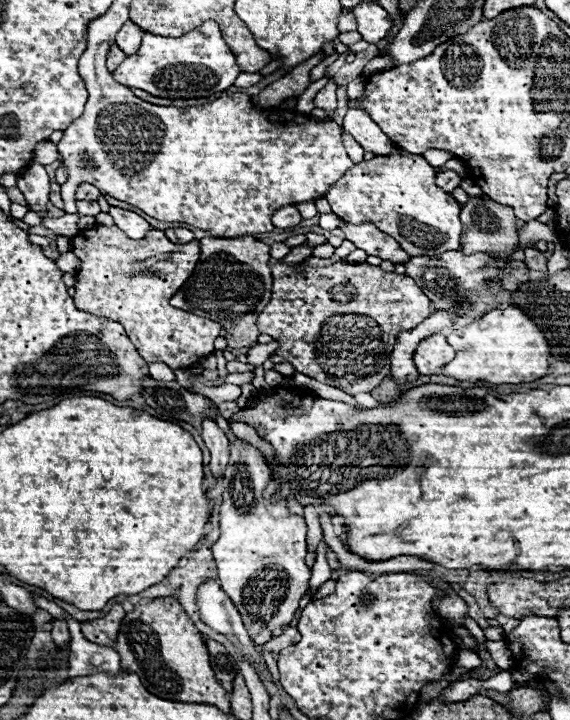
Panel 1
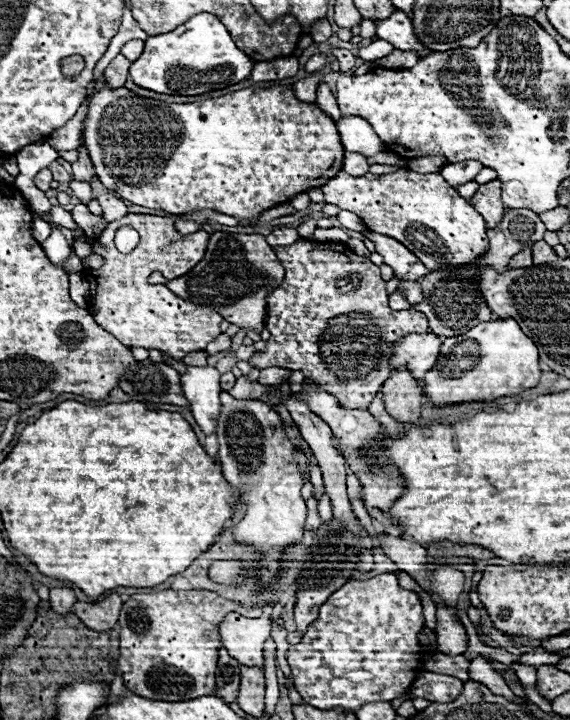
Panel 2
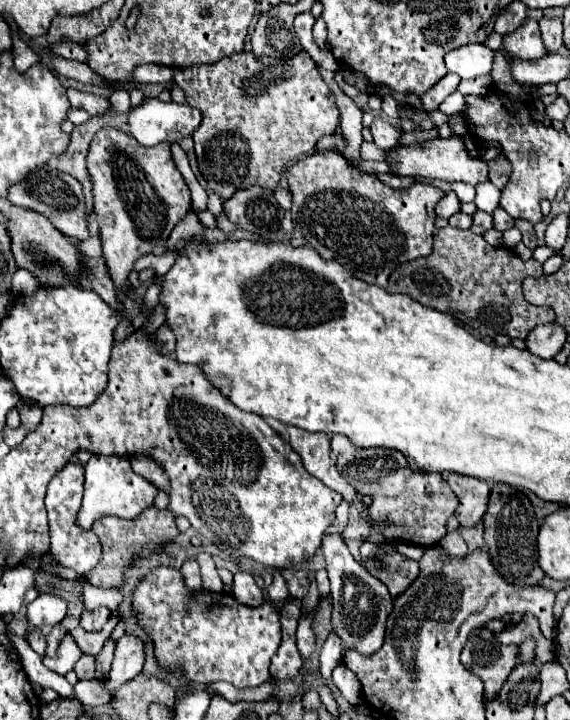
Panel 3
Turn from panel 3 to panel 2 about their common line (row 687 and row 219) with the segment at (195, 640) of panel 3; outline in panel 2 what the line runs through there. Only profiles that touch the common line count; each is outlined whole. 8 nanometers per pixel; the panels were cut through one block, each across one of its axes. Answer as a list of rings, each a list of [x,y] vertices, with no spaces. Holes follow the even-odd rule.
[[[100,76],[98,80],[94,80],[94,92],[92,92],[88,112],[84,118],[84,146],[90,154],[90,160],[96,168],[100,182],[108,190],[118,192],[120,198],[130,200],[132,204],[152,208],[152,210],[164,210],[164,212],[176,214],[176,216],[188,214],[188,212],[198,212],[198,210],[214,210],[214,212],[232,216],[236,220],[256,220],[256,218],[260,218],[262,212],[288,202],[296,194],[308,192],[310,188],[320,188],[322,184],[326,184],[326,180],[334,178],[342,170],[342,160],[344,160],[344,148],[342,148],[334,120],[328,118],[316,104],[300,102],[294,96],[290,86],[274,86],[274,88],[266,88],[266,90],[244,88],[244,90],[230,92],[226,96],[212,98],[212,100],[202,100],[202,102],[192,102],[192,104],[168,104],[168,102],[160,102],[160,100],[142,98],[124,86],[110,88],[106,84],[106,80]]]

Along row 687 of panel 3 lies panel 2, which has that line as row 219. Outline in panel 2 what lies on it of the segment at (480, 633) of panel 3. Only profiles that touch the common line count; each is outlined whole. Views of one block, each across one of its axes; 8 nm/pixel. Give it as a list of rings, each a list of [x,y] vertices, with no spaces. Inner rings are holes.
[[[492,180],[484,186],[478,188],[478,192],[470,198],[470,204],[476,208],[476,212],[480,212],[490,228],[496,228],[502,222],[502,216],[506,212],[502,200],[500,200],[500,182]]]

